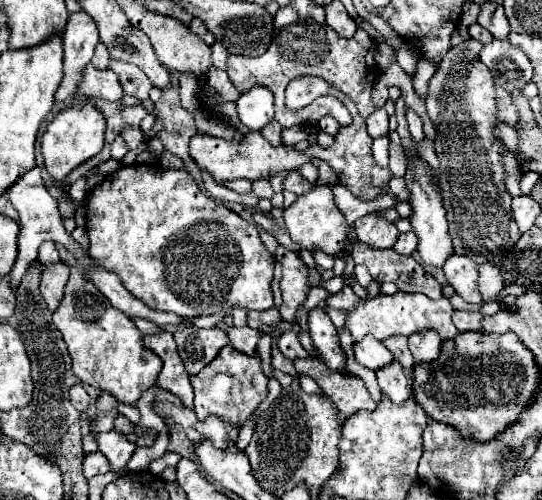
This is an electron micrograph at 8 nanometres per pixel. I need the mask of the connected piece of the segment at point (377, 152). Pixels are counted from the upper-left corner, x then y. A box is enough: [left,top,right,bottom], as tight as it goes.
[372,135,388,165]

